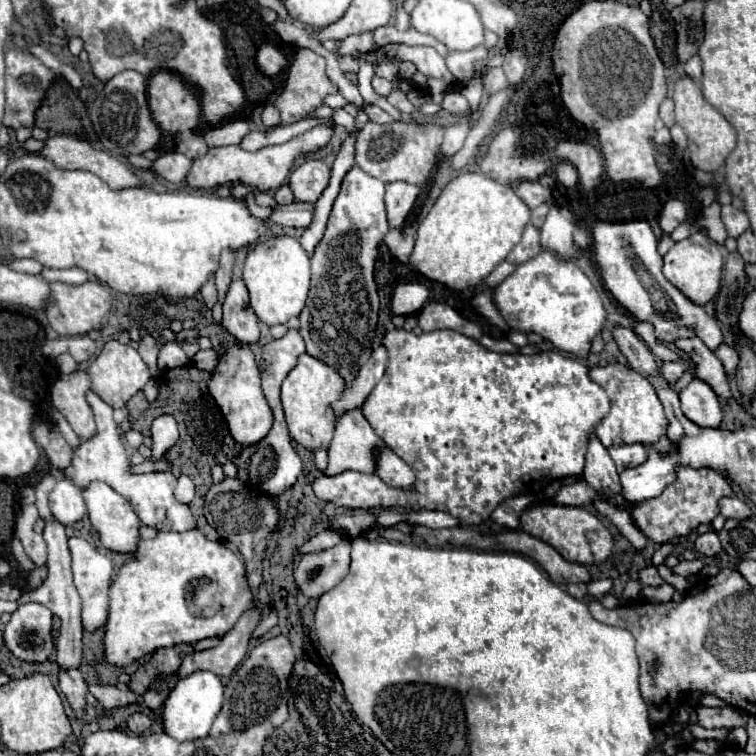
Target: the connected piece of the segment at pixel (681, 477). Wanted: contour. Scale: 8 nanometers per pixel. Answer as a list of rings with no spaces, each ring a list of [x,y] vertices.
[[[679,465],[675,469],[675,481],[671,485],[667,485],[667,489],[659,497],[635,503],[629,513],[631,513],[635,527],[647,539],[661,545],[661,543],[669,543],[675,537],[687,537],[701,523],[711,525],[711,521],[719,513],[717,501],[721,497],[731,497],[731,495],[733,495],[733,487],[731,487],[729,479],[725,475],[721,475],[719,471],[715,471],[711,467],[693,469],[693,467]]]

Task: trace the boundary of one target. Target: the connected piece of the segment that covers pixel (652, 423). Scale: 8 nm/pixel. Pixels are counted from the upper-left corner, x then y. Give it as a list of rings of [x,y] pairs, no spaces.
[[[615,363],[615,365],[605,365],[605,367],[593,367],[589,371],[589,377],[595,383],[599,383],[611,399],[609,415],[605,415],[603,421],[595,429],[599,441],[605,447],[627,445],[627,443],[657,443],[657,439],[665,435],[667,417],[663,413],[663,405],[659,403],[653,385],[643,375],[639,375],[637,371],[621,363]]]

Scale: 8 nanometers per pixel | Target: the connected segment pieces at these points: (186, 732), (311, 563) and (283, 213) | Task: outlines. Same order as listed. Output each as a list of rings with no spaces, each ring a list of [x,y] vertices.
[[[195,671],[193,675],[179,679],[175,689],[165,701],[165,711],[163,711],[165,733],[177,741],[191,741],[205,737],[211,729],[211,723],[215,721],[215,717],[223,707],[223,697],[225,697],[223,689],[225,687],[221,679],[211,671]]]
[[[343,539],[331,549],[307,553],[301,557],[293,571],[295,587],[307,599],[319,599],[331,587],[335,587],[349,571],[351,565],[351,541]]]
[[[291,203],[291,205],[277,205],[273,209],[271,221],[283,227],[307,227],[313,217],[311,203]]]

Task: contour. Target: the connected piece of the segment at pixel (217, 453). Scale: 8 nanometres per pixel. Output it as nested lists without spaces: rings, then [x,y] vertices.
[[[177,367],[177,369],[171,369],[169,373],[165,373],[159,381],[159,397],[155,403],[147,403],[145,401],[145,407],[143,407],[143,399],[141,399],[141,393],[137,393],[129,403],[127,403],[127,411],[129,411],[129,419],[133,421],[133,429],[141,431],[141,425],[143,423],[149,423],[153,417],[157,415],[165,415],[165,413],[171,413],[175,417],[175,421],[179,423],[179,443],[173,445],[165,457],[171,461],[173,465],[173,473],[179,475],[179,473],[187,473],[193,481],[195,481],[195,487],[197,487],[197,495],[195,495],[195,501],[189,505],[195,519],[197,519],[197,529],[211,541],[219,541],[219,535],[213,527],[209,527],[209,523],[205,521],[203,517],[203,501],[205,501],[205,493],[209,491],[209,487],[213,485],[211,481],[211,467],[213,465],[223,465],[227,461],[233,461],[239,453],[241,453],[241,445],[231,437],[229,433],[229,427],[223,419],[223,413],[219,411],[217,403],[213,401],[213,397],[205,391],[207,389],[207,381],[209,381],[211,373],[207,371],[199,371],[197,367]]]

